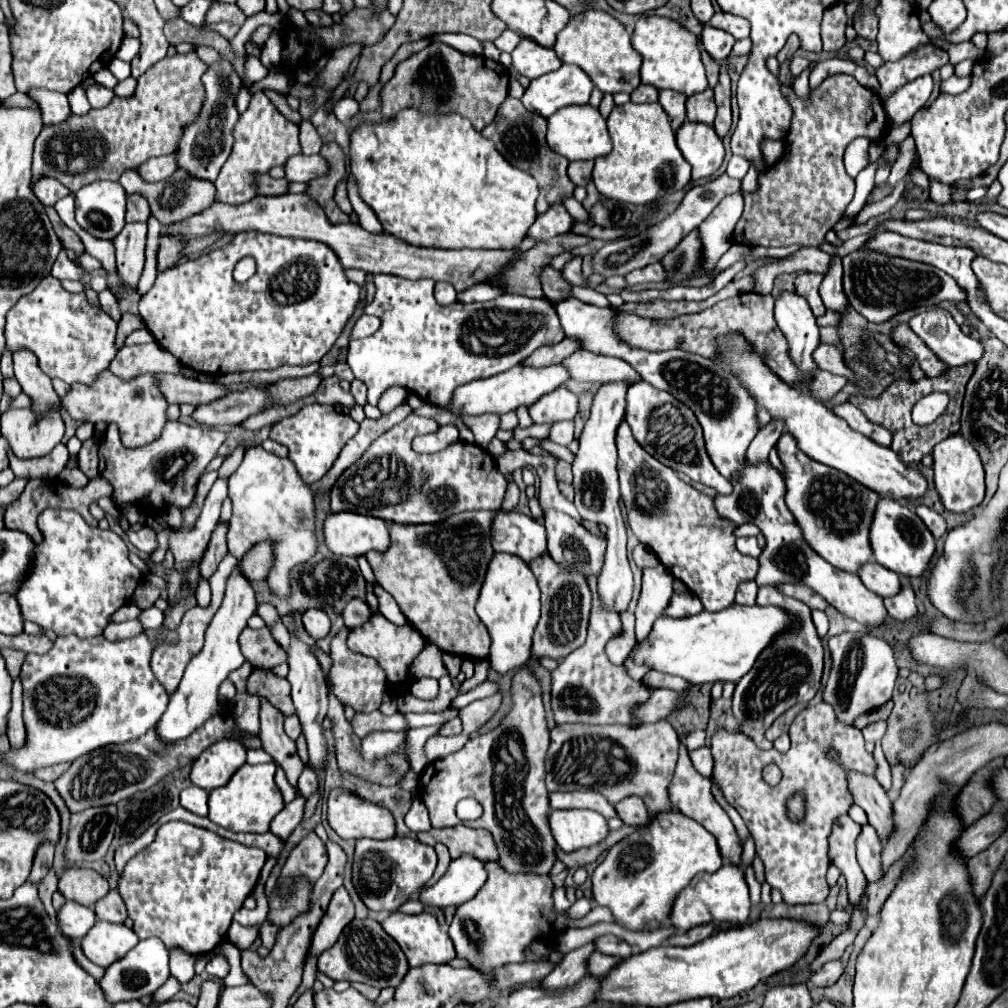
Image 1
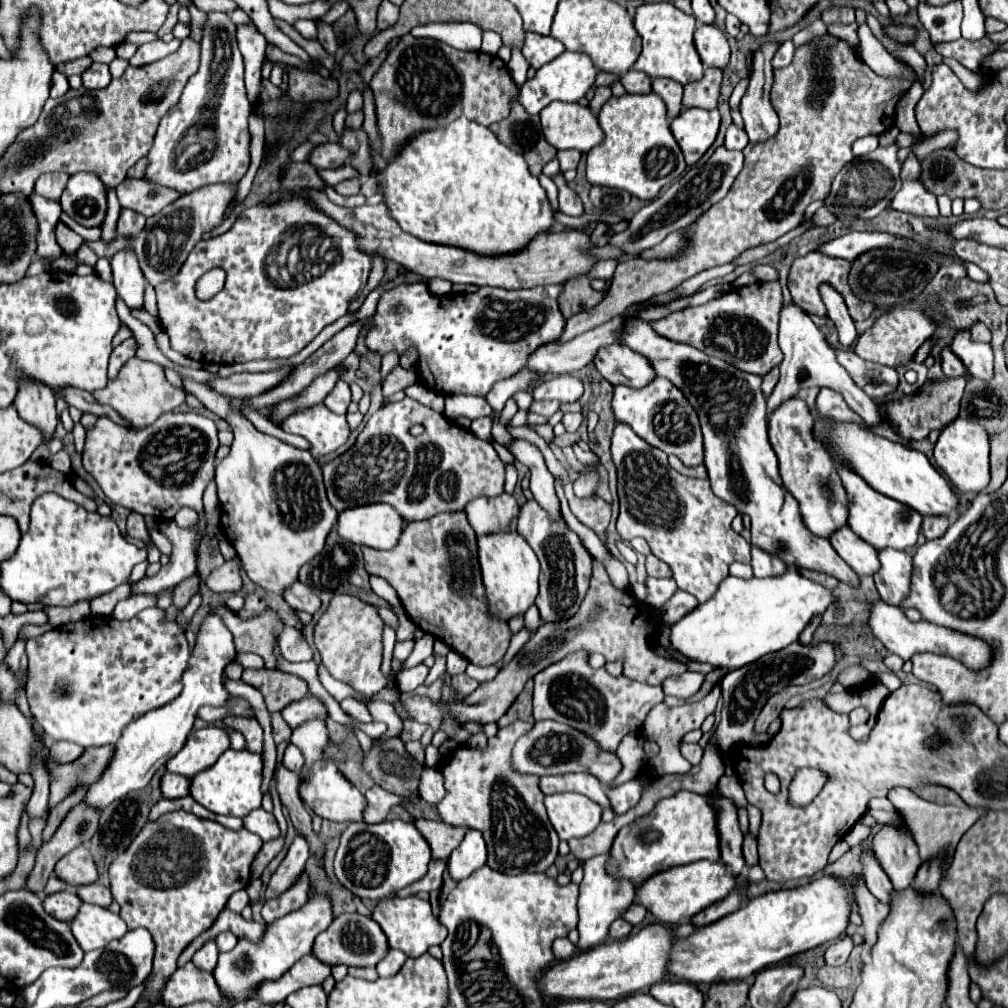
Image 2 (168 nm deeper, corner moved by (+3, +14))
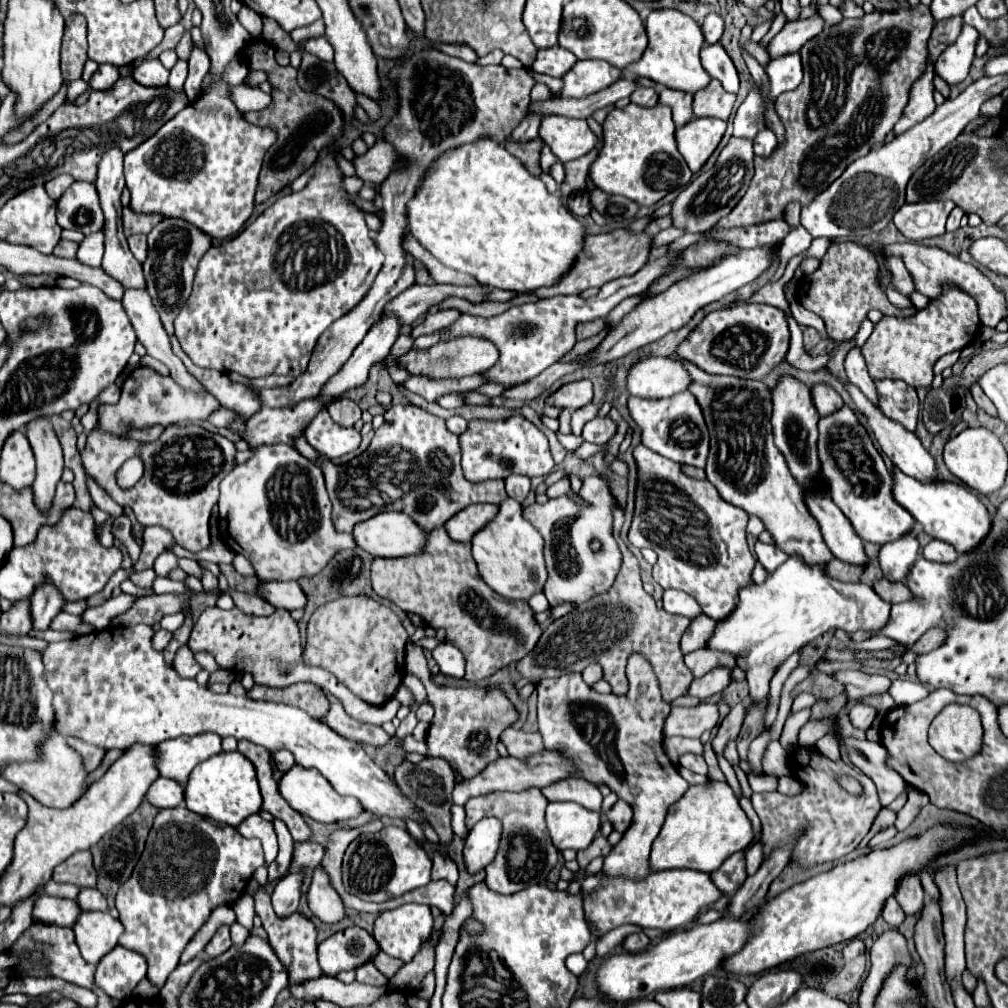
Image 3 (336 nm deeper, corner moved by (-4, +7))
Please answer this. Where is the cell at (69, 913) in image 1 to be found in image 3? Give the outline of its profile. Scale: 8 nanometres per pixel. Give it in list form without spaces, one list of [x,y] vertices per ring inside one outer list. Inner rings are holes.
[[[40,894],[34,900],[32,918],[40,920],[44,924],[56,924],[56,926],[72,926],[76,922],[76,916],[80,914],[80,908],[76,900],[66,898],[52,898],[48,894]]]

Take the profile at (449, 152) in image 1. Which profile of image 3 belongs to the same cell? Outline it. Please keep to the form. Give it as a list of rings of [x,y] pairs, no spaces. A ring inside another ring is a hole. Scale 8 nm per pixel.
[[[482,138],[482,140],[476,140],[476,142],[470,142],[470,144],[462,144],[446,154],[442,154],[432,172],[426,174],[426,178],[422,180],[422,186],[418,188],[416,196],[408,202],[408,226],[410,226],[410,232],[412,236],[416,236],[416,240],[430,252],[434,254],[438,260],[442,260],[446,266],[454,268],[454,270],[460,270],[460,272],[466,272],[470,274],[472,278],[476,278],[482,286],[490,286],[490,288],[500,288],[500,290],[512,290],[516,294],[524,294],[524,292],[534,292],[538,288],[544,288],[544,286],[552,286],[552,284],[558,284],[562,276],[566,276],[566,272],[572,270],[572,264],[576,262],[580,250],[582,250],[582,244],[584,244],[584,238],[586,238],[586,228],[582,226],[582,222],[578,222],[574,218],[574,214],[570,210],[566,210],[566,206],[562,204],[562,198],[560,194],[550,194],[544,186],[544,182],[532,174],[528,174],[528,170],[524,168],[524,164],[520,164],[520,160],[516,160],[510,152],[506,152],[506,148],[502,144],[496,144],[494,140],[488,140],[488,138]]]

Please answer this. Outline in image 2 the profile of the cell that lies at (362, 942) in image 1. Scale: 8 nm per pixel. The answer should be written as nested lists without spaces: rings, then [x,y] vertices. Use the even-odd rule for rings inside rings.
[[[341,913],[333,919],[329,929],[325,929],[315,945],[313,955],[319,957],[319,961],[327,965],[355,965],[355,967],[375,967],[379,961],[383,961],[389,953],[389,941],[383,933],[383,929],[371,919],[361,913]]]

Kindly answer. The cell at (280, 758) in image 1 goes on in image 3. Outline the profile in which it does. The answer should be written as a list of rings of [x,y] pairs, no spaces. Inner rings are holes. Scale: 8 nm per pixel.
[[[316,868],[312,886],[308,890],[308,906],[314,912],[316,918],[320,918],[326,924],[340,922],[346,916],[344,904],[338,896],[338,892],[330,886],[330,880],[322,868]]]

